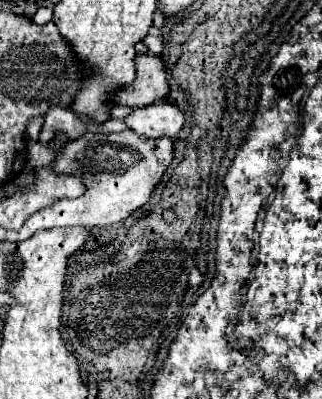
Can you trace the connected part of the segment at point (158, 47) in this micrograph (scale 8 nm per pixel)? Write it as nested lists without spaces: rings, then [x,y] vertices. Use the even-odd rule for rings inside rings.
[[[148,34],[143,39],[143,43],[148,48],[148,50],[155,55],[160,55],[164,51],[164,48],[165,48],[165,43],[163,39],[153,34]]]

